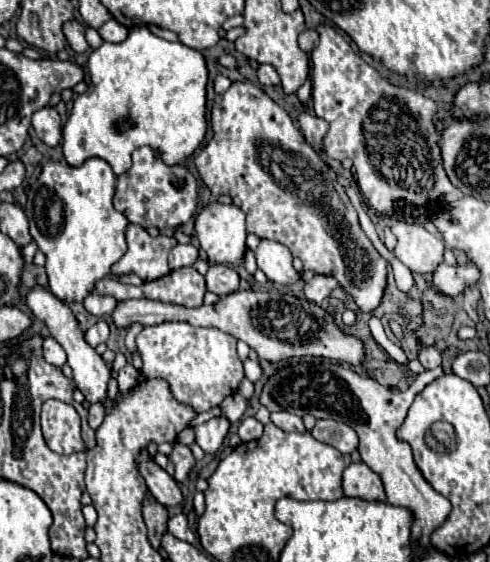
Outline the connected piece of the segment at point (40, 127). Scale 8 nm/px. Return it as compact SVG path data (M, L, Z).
M44 106L32 114L32 126L44 144L56 146L62 138L60 116L52 106Z

